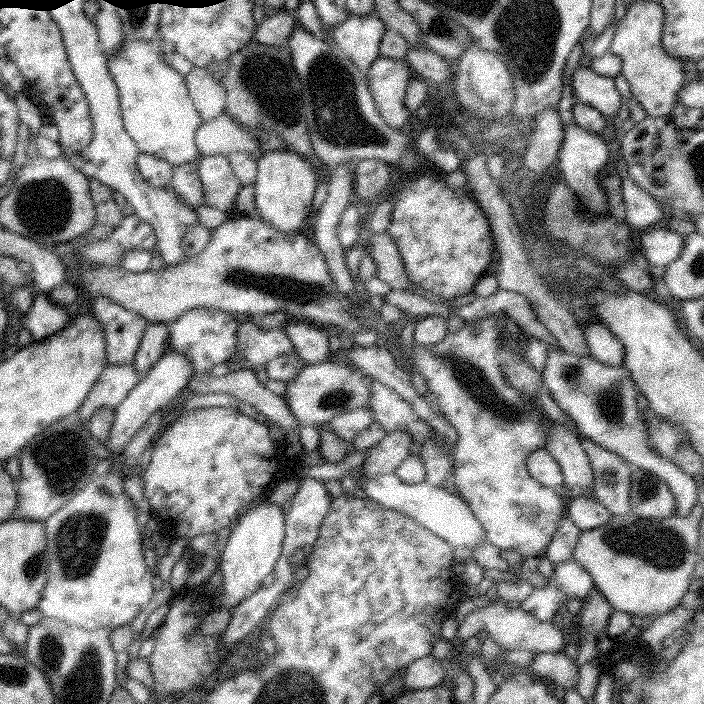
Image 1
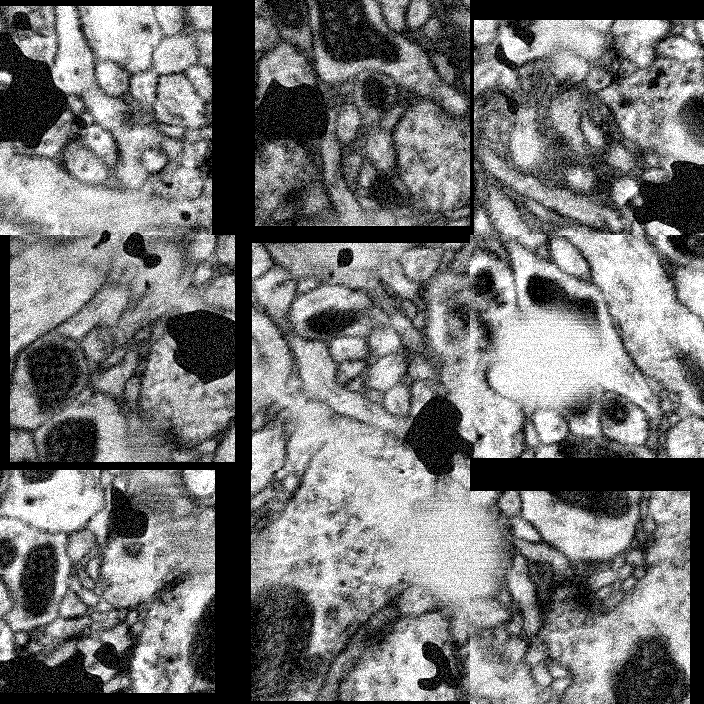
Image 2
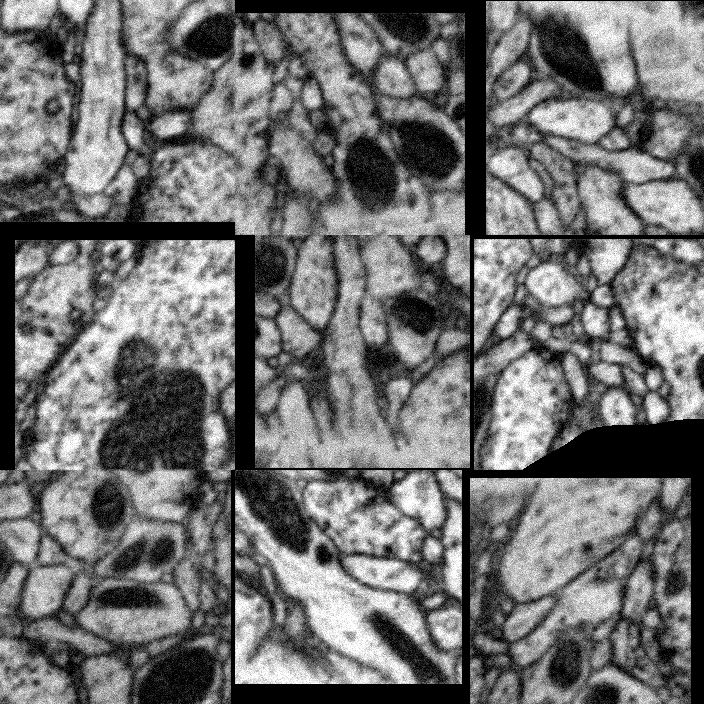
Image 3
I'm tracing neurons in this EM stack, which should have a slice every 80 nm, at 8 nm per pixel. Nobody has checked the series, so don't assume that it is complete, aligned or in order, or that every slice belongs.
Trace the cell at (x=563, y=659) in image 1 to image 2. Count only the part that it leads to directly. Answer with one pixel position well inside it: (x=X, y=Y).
(x=487, y=612)

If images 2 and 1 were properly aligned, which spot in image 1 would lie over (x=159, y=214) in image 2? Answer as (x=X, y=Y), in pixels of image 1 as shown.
(x=206, y=299)

